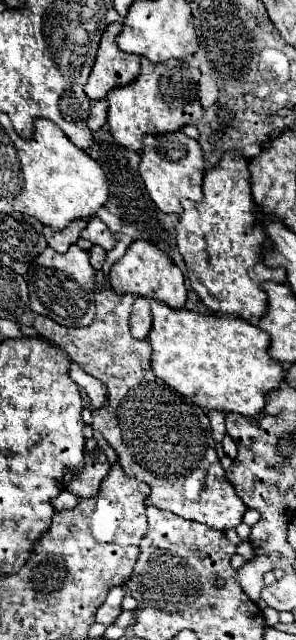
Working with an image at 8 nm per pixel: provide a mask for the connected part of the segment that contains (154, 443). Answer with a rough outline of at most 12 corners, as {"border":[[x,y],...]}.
{"border":[[134,297],[34,329],[106,385],[92,411],[146,505],[236,527],[246,505],[210,421],[150,369]]}

